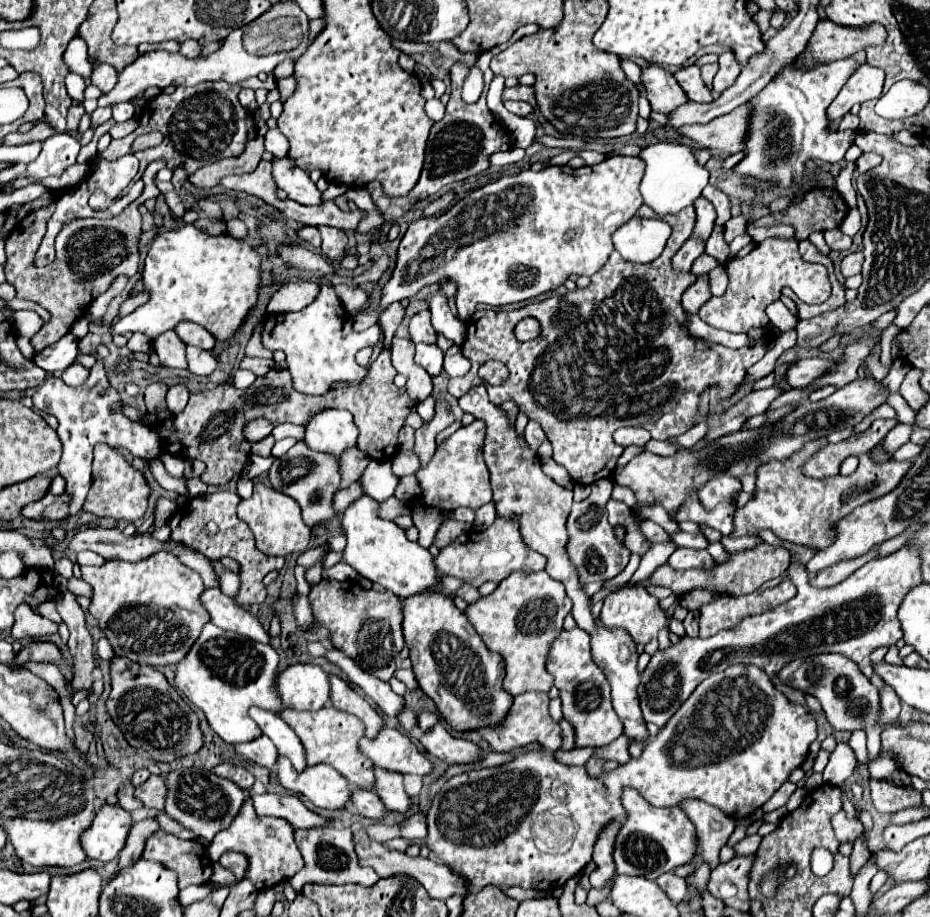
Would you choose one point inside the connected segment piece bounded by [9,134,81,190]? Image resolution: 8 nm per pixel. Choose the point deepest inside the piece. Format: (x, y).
(59, 152)

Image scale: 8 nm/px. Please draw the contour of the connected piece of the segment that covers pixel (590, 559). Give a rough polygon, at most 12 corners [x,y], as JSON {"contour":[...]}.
{"contour":[[613,484],[575,502],[569,556],[581,582],[615,578],[631,552],[607,522]]}

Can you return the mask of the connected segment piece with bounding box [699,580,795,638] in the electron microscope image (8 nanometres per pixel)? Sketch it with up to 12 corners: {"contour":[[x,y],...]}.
{"contour":[[795,584],[719,596],[699,610],[699,636],[733,628],[793,596]]}

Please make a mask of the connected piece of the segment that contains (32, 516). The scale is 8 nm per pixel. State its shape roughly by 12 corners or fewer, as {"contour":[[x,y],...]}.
{"contour":[[47,492],[39,502],[21,510],[23,518],[45,520],[43,510],[53,502],[71,502],[69,494],[53,496]]}

